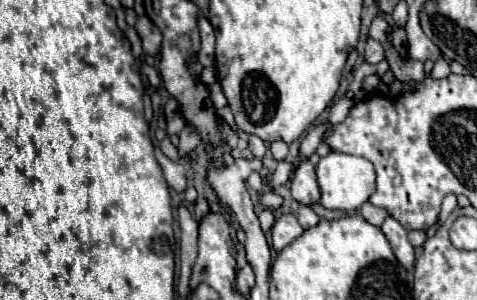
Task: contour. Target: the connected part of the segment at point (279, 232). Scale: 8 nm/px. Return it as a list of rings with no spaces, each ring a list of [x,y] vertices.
[[[283,214],[273,224],[273,248],[279,252],[301,234],[303,234],[303,228],[299,226],[297,218],[293,214]]]

